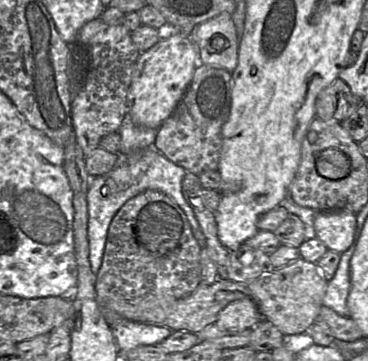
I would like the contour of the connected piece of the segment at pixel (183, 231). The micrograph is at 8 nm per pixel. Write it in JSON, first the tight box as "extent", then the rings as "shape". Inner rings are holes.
{"extent":[95,189,201,324],"shape":[[[148,189],[130,198],[117,211],[108,228],[101,267],[95,280],[96,302],[115,311],[123,318],[144,324],[161,324],[176,308],[177,303],[190,295],[201,282],[201,247],[195,239],[189,221],[183,210],[165,193]]]}

